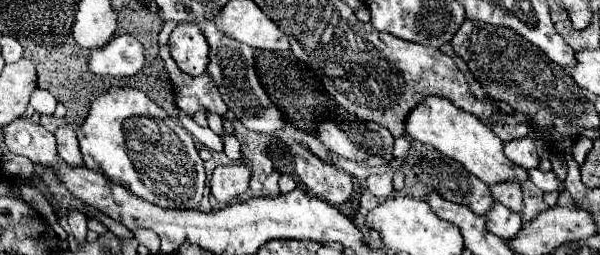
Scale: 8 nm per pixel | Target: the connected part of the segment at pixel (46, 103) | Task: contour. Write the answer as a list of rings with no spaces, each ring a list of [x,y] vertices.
[[[36,89],[30,97],[30,105],[40,113],[40,115],[54,115],[54,109],[58,105],[58,101],[54,99],[54,95],[50,91],[44,89]]]

